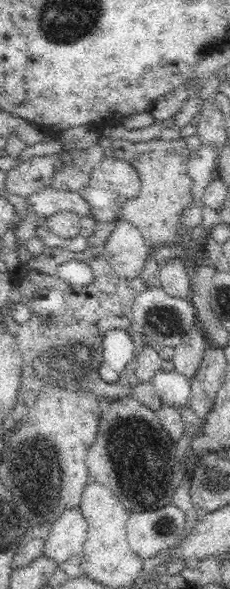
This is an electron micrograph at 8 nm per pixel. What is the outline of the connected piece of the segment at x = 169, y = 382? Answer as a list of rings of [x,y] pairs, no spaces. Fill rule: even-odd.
[[[163,368],[158,370],[151,378],[156,395],[163,404],[174,406],[186,406],[190,398],[189,378],[178,372]]]

